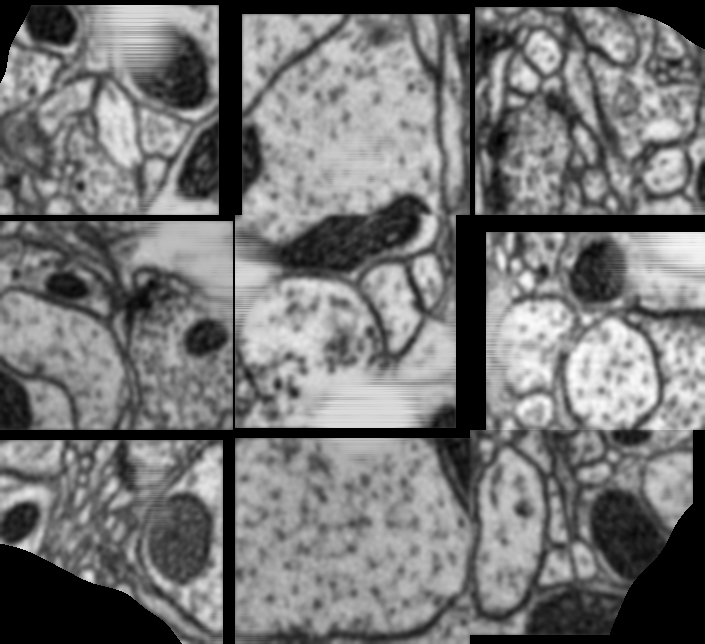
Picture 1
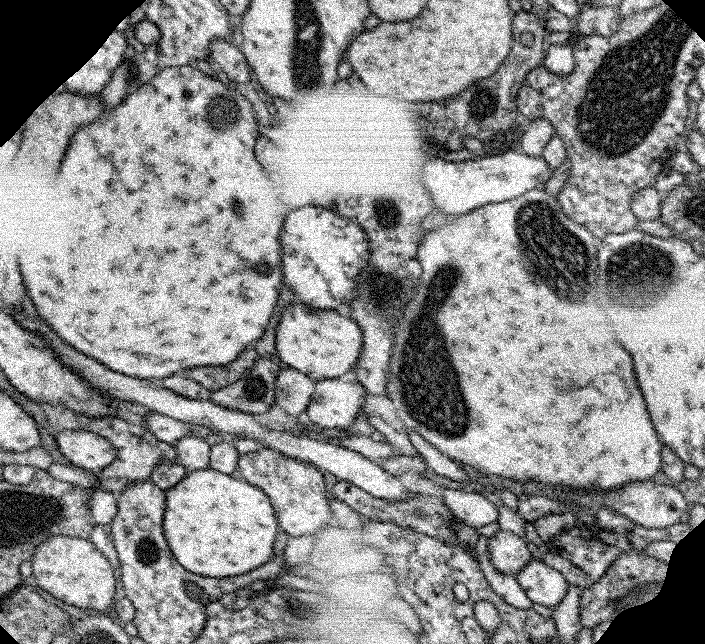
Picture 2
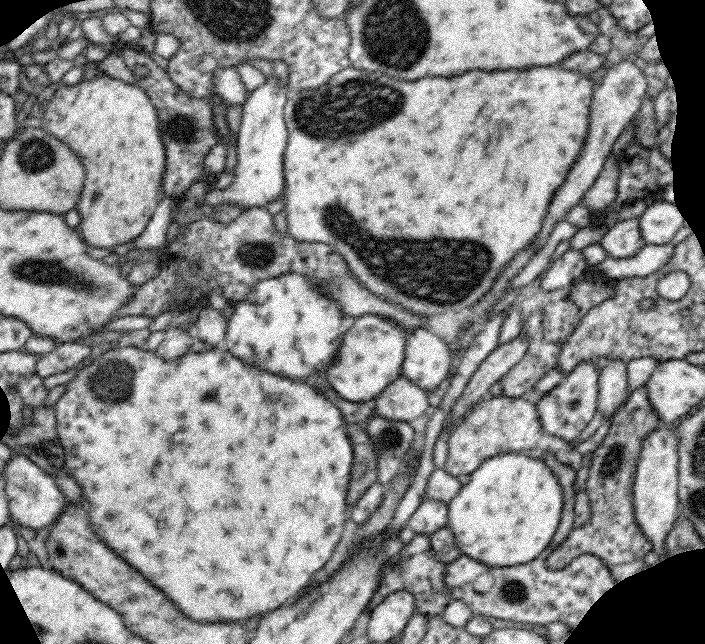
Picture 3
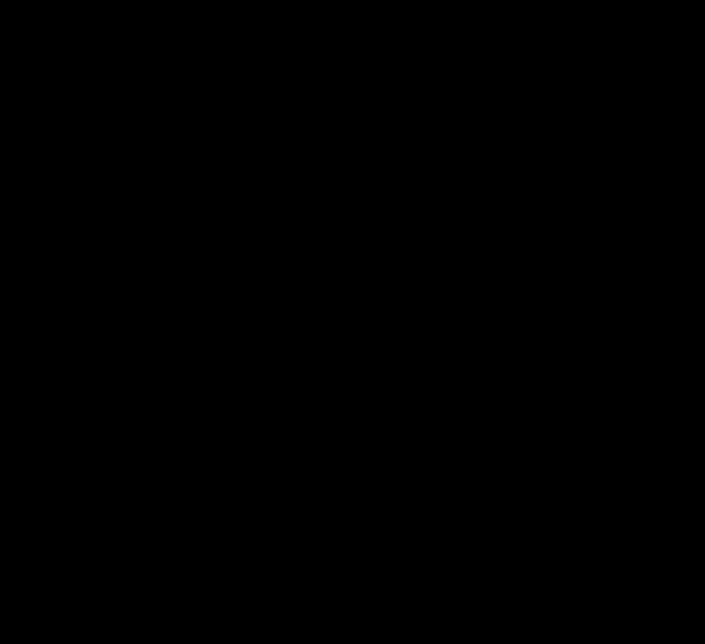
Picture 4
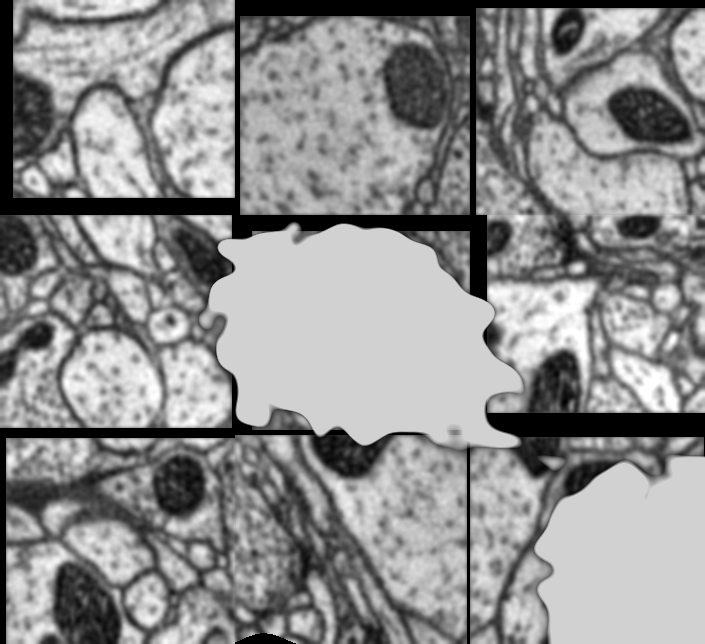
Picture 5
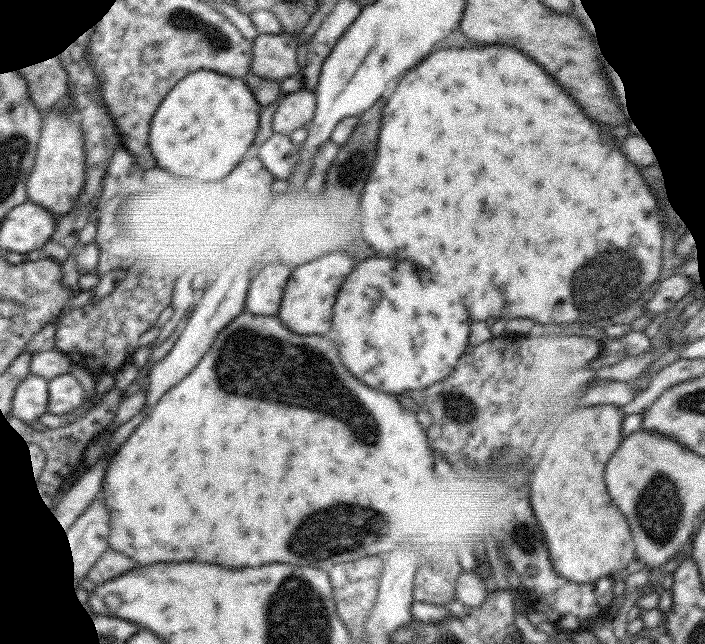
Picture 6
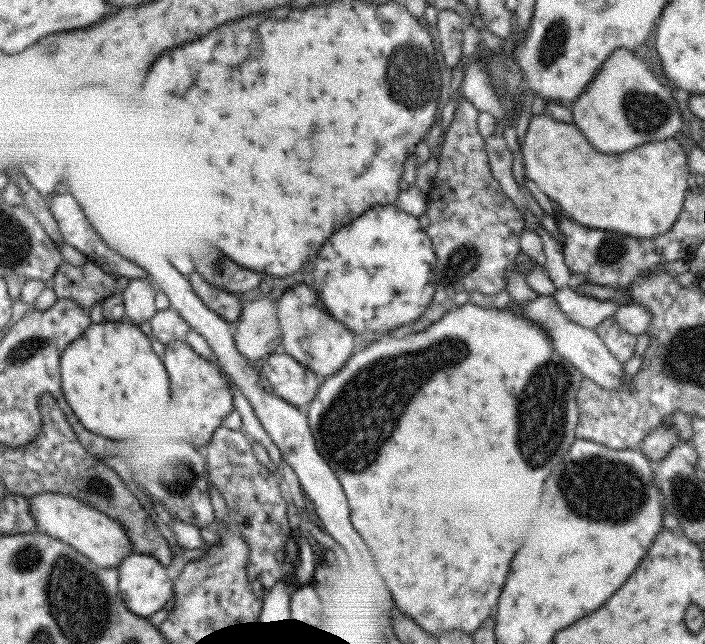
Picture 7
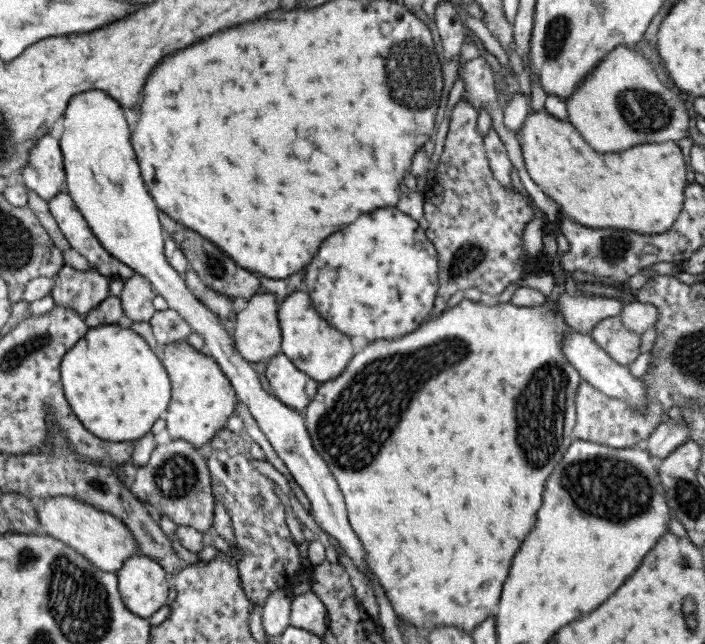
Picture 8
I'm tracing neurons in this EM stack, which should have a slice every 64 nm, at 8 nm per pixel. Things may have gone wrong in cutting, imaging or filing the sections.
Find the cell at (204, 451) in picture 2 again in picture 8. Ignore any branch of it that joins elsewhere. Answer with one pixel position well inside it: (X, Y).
(136, 295)

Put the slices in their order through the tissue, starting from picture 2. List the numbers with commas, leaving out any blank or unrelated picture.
2, 3, 7, 8, 6, 5, 1

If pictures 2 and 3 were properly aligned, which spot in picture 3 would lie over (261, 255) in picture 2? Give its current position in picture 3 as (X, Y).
(261, 388)

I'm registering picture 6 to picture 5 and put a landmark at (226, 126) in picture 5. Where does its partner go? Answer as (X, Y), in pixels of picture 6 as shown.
(465, 125)

